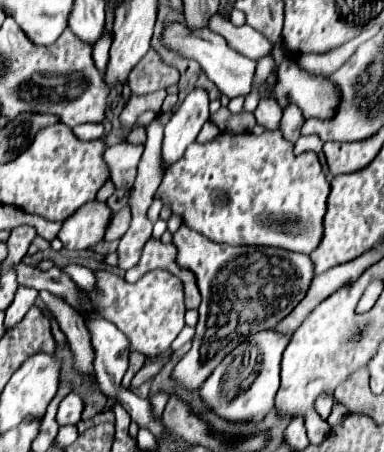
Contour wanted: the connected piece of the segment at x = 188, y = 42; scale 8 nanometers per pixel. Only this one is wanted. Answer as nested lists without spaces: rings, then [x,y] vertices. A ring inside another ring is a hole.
[[[173,23],[173,25],[167,25],[165,31],[163,31],[163,37],[161,37],[161,43],[167,47],[167,49],[173,49],[177,53],[181,53],[183,57],[191,57],[195,59],[201,69],[207,73],[207,77],[217,85],[217,89],[233,99],[233,97],[247,97],[251,91],[253,91],[253,79],[255,79],[255,63],[247,57],[243,57],[241,53],[237,53],[235,49],[231,49],[227,45],[227,41],[213,33],[211,29],[199,29],[199,31],[191,31],[189,27],[181,25],[181,23]]]

